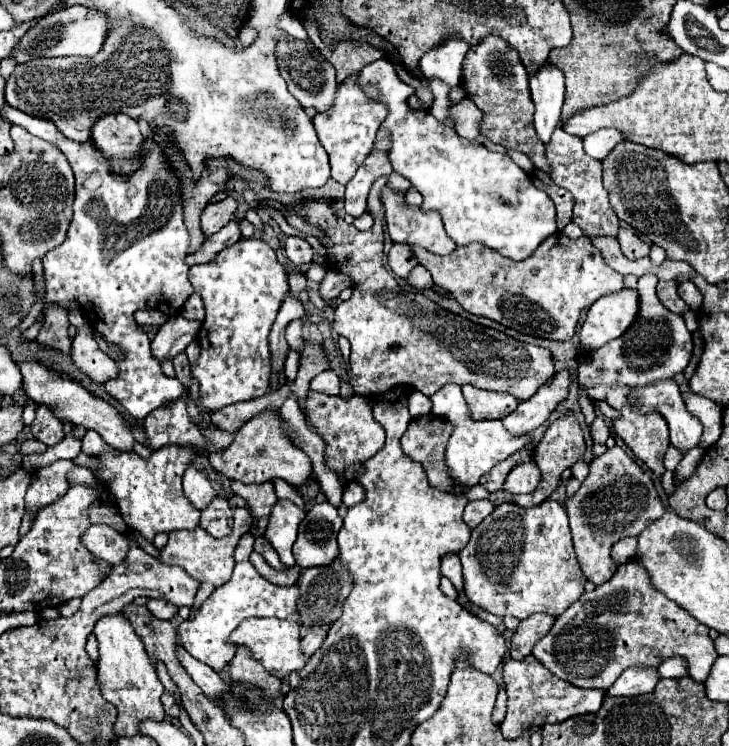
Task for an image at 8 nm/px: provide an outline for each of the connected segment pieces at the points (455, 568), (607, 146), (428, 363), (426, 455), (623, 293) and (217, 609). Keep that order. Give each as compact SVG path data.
M448 554L442 560L442 574L454 584L454 588L466 598L464 594L464 580L462 580L462 566L460 566L460 558L454 554Z
M602 128L602 130L598 130L598 132L584 138L584 150L586 150L588 156L602 162L602 160L608 158L608 154L614 150L614 146L624 142L624 140L626 140L626 136L620 130Z
M382 176L370 188L368 212L376 216L376 226L368 232L360 232L334 216L324 200L300 200L298 204L288 206L308 224L324 232L320 242L326 248L328 266L350 276L354 282L352 298L336 308L332 324L332 328L352 344L350 386L354 394L384 394L388 388L408 384L422 394L432 396L446 384L472 384L484 390L510 392L520 402L532 398L538 388L554 376L554 360L548 348L524 344L504 332L450 314L430 302L424 294L402 292L394 276L384 270L384 210L380 204L380 190L386 182L388 176Z
M434 414L414 418L402 436L402 450L410 460L424 466L428 480L434 488L464 494L468 486L452 482L446 468L444 450L450 434L452 426L448 424L448 420L436 420Z
M622 288L620 292L598 298L580 330L580 342L590 348L600 348L610 340L620 338L638 318L640 302L636 288Z
M249 561L236 563L233 574L228 582L216 588L206 602L198 610L194 610L194 618L184 620L178 626L178 636L182 646L200 662L208 664L214 672L224 670L236 654L236 648L226 642L230 632L250 616L274 616L286 618L294 612L298 602L298 586L272 586L253 568Z

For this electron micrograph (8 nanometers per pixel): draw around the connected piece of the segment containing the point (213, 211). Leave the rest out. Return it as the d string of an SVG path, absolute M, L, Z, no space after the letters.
M224 198L222 202L218 204L208 204L202 212L202 220L200 220L200 226L202 226L202 232L204 236L212 236L216 234L222 226L226 226L232 218L234 218L234 212L236 212L236 200L234 198Z

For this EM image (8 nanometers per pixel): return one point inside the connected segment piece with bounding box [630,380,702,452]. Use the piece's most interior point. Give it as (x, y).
(663, 396)

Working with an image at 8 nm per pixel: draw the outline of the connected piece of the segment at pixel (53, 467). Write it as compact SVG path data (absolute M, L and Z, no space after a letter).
M58 460L54 464L44 466L38 472L34 472L32 474L34 482L26 494L26 508L32 512L38 512L40 508L62 498L62 494L68 492L66 474L70 472L72 466L74 466L74 462L70 462L70 460Z

